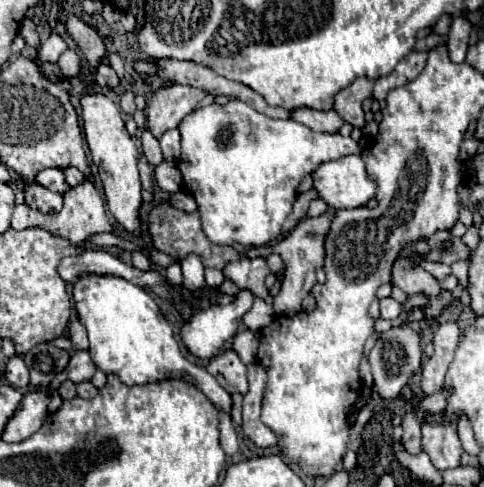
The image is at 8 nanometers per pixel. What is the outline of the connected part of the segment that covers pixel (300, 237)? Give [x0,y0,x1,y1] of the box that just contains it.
[246,208,336,316]

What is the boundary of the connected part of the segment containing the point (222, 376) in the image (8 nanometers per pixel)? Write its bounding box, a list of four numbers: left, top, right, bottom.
[206,348,248,394]

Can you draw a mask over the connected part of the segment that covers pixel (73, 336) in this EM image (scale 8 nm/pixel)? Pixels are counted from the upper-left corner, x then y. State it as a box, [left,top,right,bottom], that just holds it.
[70,318,88,350]

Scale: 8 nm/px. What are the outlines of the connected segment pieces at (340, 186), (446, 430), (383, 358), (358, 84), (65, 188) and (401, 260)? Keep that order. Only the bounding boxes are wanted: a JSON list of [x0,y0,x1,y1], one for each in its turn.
[[312,156,376,208],[422,422,464,470],[370,326,422,400],[332,78,374,128],[36,168,70,196],[392,254,440,296]]

